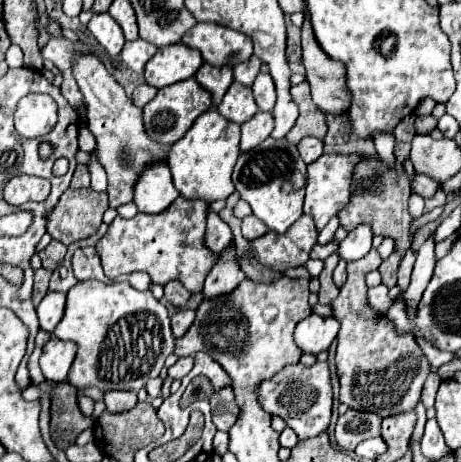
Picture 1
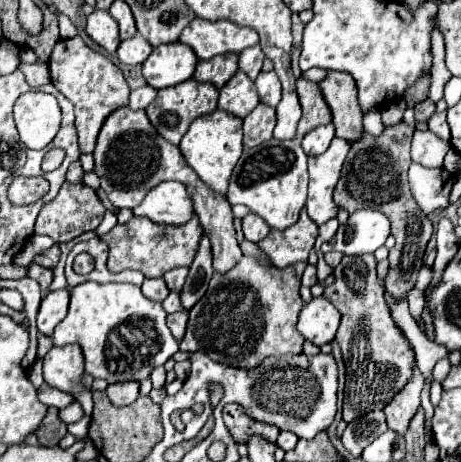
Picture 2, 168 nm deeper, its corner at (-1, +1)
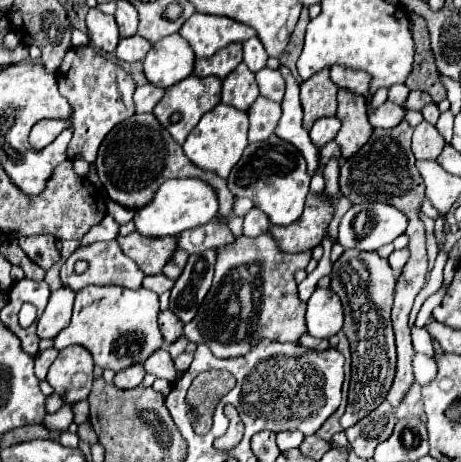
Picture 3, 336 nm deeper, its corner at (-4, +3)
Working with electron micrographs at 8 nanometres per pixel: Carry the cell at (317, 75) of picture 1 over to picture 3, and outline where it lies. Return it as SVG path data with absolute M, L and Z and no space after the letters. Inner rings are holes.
M339 88L337 94L339 108L337 118L341 120L341 130L335 138L335 142L341 146L343 158L353 156L373 134L373 128L367 120L367 100L355 92Z

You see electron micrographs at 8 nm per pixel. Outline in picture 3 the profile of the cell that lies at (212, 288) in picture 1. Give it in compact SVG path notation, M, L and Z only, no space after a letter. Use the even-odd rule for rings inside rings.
M133 114L129 120L113 128L101 142L95 166L109 198L125 208L137 210L145 206L153 198L155 190L167 180L167 176L195 176L215 188L215 194L219 196L219 218L227 220L233 214L235 196L229 192L227 182L217 174L205 172L189 162L189 158L183 154L183 148L169 136L169 132L153 114Z

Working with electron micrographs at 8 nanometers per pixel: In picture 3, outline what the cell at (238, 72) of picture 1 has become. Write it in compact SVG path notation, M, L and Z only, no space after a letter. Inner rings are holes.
M251 38L249 42L243 44L243 58L245 58L245 64L249 66L249 70L257 72L257 70L265 68L269 56L267 56L261 40L259 38Z

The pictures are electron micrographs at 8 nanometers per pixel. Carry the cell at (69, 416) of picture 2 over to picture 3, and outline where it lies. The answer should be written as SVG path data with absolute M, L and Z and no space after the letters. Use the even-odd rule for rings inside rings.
M63 404L55 414L47 414L45 420L43 420L43 424L45 424L49 430L67 430L71 422L73 422L71 404Z

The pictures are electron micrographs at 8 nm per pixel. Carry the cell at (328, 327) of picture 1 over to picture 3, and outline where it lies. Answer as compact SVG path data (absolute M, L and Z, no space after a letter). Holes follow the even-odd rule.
M317 288L307 302L307 330L313 338L331 338L343 326L343 308L339 296L329 288Z

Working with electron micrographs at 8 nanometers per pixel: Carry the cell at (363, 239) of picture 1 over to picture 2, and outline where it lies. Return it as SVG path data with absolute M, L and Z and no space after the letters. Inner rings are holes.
M356 210L336 232L334 250L350 256L376 252L390 236L390 220L378 210Z

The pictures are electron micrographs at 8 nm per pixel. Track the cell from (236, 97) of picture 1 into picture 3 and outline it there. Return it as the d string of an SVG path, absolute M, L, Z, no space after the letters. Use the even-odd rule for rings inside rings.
M241 62L225 80L223 80L223 104L229 104L237 110L249 110L257 100L259 88L255 74Z

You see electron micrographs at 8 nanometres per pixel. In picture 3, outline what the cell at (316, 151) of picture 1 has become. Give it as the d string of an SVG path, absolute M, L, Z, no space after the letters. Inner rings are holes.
M331 116L331 118L319 118L319 120L313 124L313 128L309 130L309 136L311 136L313 144L315 144L317 148L321 148L321 146L325 146L327 142L331 142L331 140L337 136L339 128L341 128L339 118L335 118L335 116Z

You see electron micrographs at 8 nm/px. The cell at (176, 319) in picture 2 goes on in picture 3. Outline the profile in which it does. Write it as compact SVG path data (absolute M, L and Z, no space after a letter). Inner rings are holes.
M171 310L159 314L159 328L167 344L173 344L179 336L183 336L183 322Z

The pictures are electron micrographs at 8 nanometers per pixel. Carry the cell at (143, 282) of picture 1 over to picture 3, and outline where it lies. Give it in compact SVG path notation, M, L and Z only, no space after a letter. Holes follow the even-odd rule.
M109 240L109 242L93 242L93 244L87 244L87 246L79 246L63 264L61 268L61 280L65 286L69 286L71 290L81 290L89 284L117 284L117 286L123 286L123 288L141 288L141 282L143 282L145 274L141 272L141 268L137 268L137 264L133 260L129 260L117 240ZM77 260L87 260L89 262L89 270L85 274L75 274L73 270L73 264Z

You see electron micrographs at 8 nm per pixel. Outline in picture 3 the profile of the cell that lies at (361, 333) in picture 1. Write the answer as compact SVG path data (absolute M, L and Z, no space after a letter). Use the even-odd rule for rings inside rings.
M345 250L341 258L333 264L331 290L341 298L345 308L343 332L351 344L351 384L349 402L341 418L341 426L349 428L357 424L365 414L373 412L385 398L393 384L397 370L397 350L395 334L391 328L391 306L395 290L395 274L387 260L377 252Z

